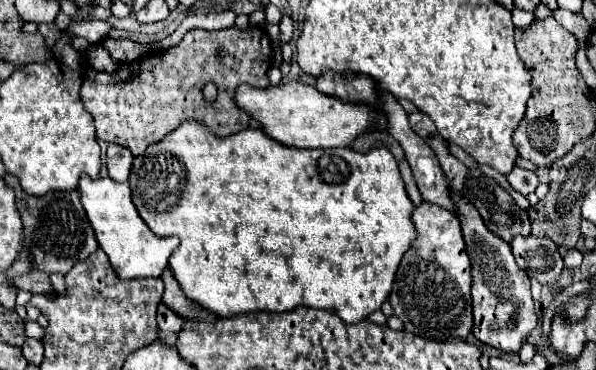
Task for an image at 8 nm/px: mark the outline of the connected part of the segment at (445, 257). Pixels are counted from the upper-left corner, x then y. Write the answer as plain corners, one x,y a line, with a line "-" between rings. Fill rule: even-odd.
421,201
421,205
417,205
413,209
411,221
415,225
417,237
411,243
409,251
403,255
397,275
395,275
393,291
389,295
393,313
403,321
405,329
411,331
413,335
437,339
437,341
445,341
451,337
465,339
473,327
473,315
471,315
471,293
469,293
471,291
471,263
465,253
461,225
451,211
447,211
439,205
427,203
427,201

